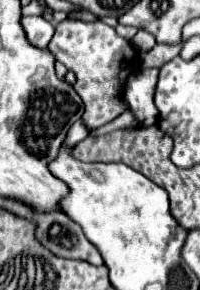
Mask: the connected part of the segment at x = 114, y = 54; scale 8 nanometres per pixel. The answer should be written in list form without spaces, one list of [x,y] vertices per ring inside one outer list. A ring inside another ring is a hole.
[[[65,19],[55,27],[49,51],[77,77],[73,89],[83,99],[85,111],[81,115],[81,121],[85,123],[87,129],[97,129],[129,109],[127,101],[123,99],[123,89],[127,77],[139,69],[139,57],[135,47],[127,39],[119,37],[113,27],[101,21],[85,23],[85,21]]]

